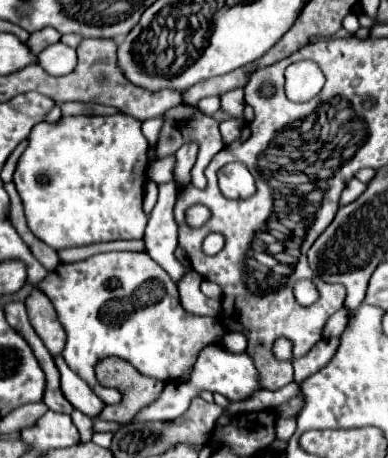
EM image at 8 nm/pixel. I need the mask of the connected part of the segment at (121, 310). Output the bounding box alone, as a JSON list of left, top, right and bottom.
[37,252,227,404]

